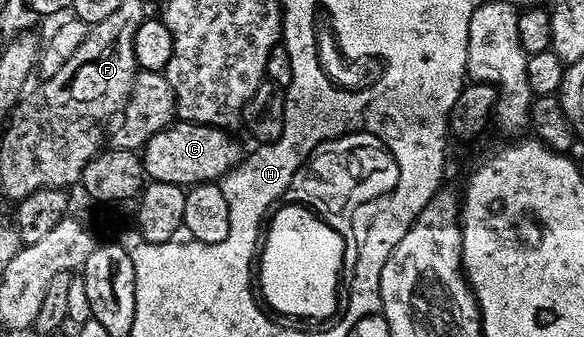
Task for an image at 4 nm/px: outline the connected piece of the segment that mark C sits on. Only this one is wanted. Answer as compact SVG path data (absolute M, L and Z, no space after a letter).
M186 121L172 122L171 126L161 129L141 149L143 170L148 180L157 183L178 183L194 185L222 180L227 172L238 165L241 152L239 143L230 130L210 127L204 123Z

